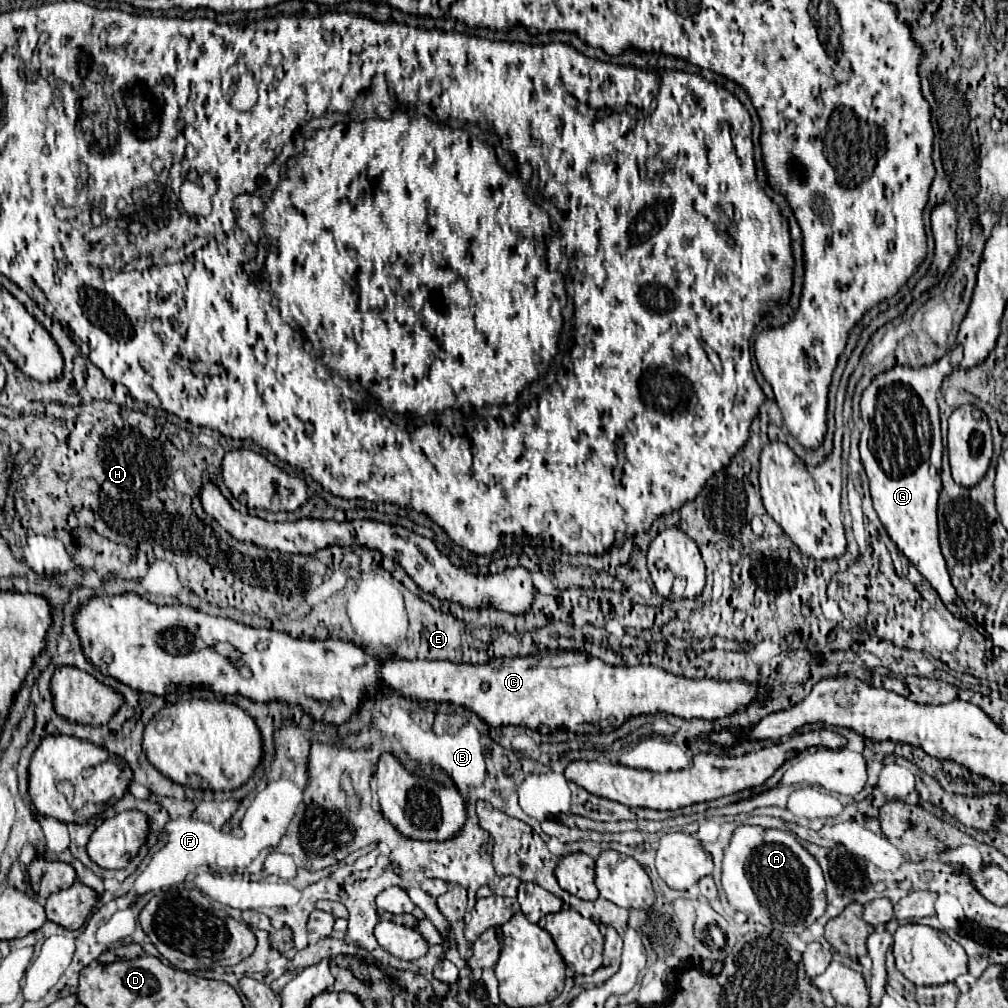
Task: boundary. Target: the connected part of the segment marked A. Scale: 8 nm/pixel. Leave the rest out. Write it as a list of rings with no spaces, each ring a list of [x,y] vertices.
[[[739,826],[731,844],[725,848],[723,858],[723,876],[721,876],[729,904],[741,912],[749,912],[755,922],[771,926],[779,932],[803,932],[817,918],[823,916],[827,908],[825,900],[825,878],[817,860],[795,840],[793,834],[783,830],[765,830],[761,826]]]

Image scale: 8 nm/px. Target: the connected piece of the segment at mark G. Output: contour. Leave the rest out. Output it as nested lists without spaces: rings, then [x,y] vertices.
[[[943,356],[931,366],[923,368],[907,368],[907,366],[895,366],[883,374],[879,374],[871,386],[863,392],[861,398],[861,418],[863,418],[863,432],[859,450],[863,456],[863,466],[869,476],[871,484],[871,496],[873,496],[873,508],[885,526],[889,538],[897,544],[897,548],[909,558],[909,562],[921,572],[921,576],[939,592],[943,604],[949,612],[955,616],[957,610],[965,614],[965,618],[973,621],[970,611],[959,602],[959,596],[955,594],[955,588],[951,584],[945,558],[939,548],[939,526],[937,519],[937,507],[939,492],[941,492],[941,456],[943,456],[943,444],[941,444],[941,432],[939,432],[939,405],[937,396],[943,378],[949,374],[949,356]]]

